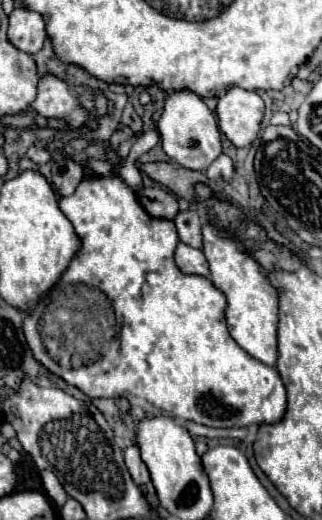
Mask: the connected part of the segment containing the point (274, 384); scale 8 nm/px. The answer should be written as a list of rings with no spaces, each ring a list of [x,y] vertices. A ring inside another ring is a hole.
[[[117,174],[83,178],[71,196],[63,196],[59,200],[59,208],[73,224],[81,246],[71,258],[57,286],[65,289],[71,282],[85,282],[89,286],[101,288],[113,300],[115,316],[121,326],[121,350],[109,352],[97,364],[79,370],[65,370],[49,357],[41,344],[37,324],[45,308],[40,308],[42,303],[39,301],[34,311],[23,322],[26,342],[36,360],[67,384],[77,386],[83,394],[91,398],[139,396],[149,400],[157,408],[169,412],[171,416],[213,428],[239,428],[249,426],[253,422],[273,424],[283,418],[287,406],[285,386],[275,368],[251,358],[229,336],[223,316],[227,304],[225,296],[207,278],[187,276],[175,266],[173,250],[179,242],[179,236],[171,220],[147,214],[135,194]]]

